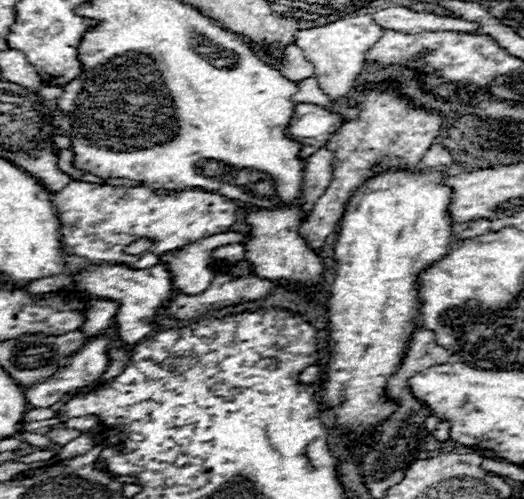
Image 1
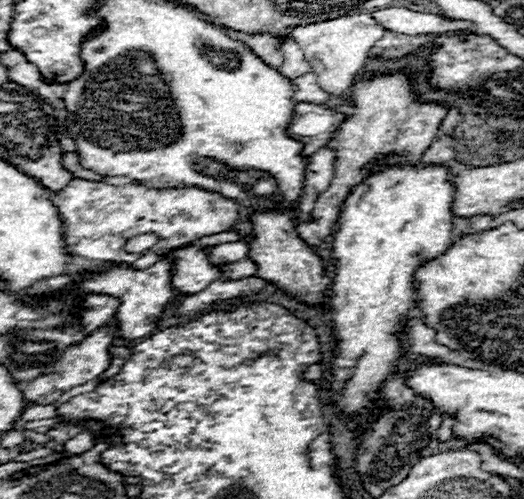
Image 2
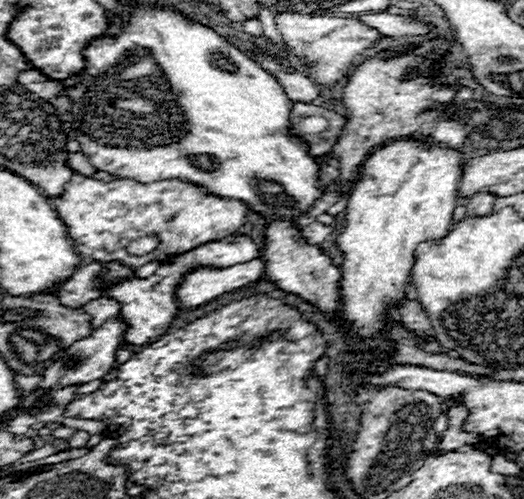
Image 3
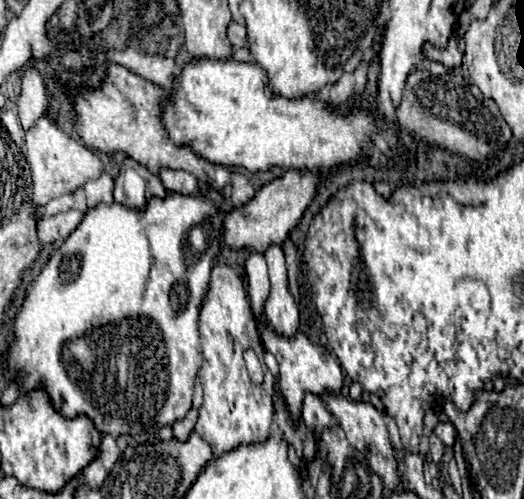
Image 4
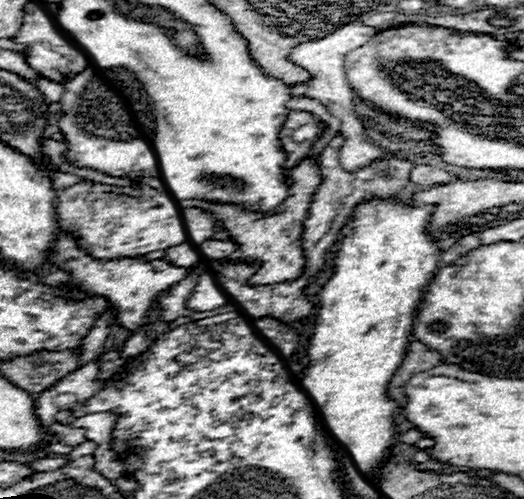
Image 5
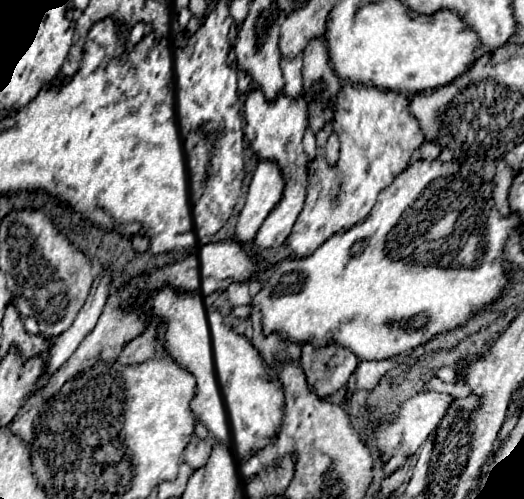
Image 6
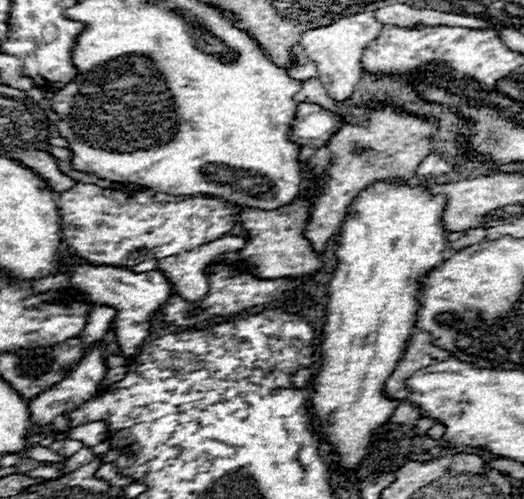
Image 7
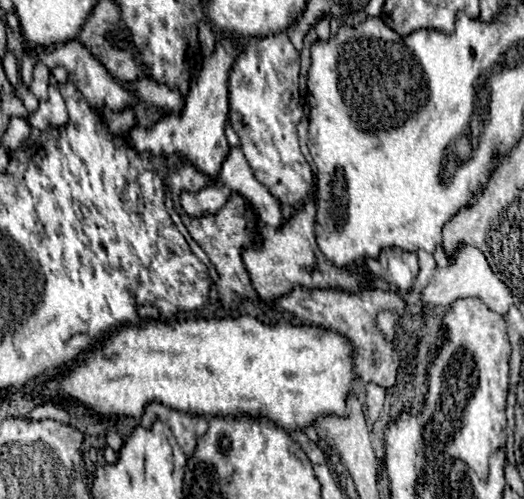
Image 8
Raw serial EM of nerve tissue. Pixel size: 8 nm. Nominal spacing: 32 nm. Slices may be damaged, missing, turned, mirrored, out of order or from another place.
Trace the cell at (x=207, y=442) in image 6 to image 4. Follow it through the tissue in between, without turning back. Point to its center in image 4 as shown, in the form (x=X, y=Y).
(x=238, y=32)

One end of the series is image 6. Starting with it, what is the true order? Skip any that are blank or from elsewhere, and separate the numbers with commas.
6, 3, 4, 2, 1, 7, 8, 5

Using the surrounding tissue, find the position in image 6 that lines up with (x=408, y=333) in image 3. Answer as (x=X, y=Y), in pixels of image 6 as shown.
(x=121, y=335)

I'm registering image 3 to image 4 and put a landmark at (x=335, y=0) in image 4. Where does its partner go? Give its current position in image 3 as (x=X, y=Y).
(x=508, y=324)

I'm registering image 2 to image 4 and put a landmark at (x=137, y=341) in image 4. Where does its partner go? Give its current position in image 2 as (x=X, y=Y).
(x=160, y=122)

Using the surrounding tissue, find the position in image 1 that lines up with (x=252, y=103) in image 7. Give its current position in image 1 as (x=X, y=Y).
(x=248, y=104)

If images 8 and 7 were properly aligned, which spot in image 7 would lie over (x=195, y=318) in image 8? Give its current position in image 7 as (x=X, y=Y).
(x=320, y=333)

